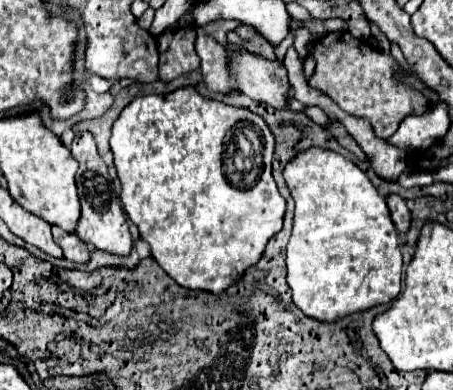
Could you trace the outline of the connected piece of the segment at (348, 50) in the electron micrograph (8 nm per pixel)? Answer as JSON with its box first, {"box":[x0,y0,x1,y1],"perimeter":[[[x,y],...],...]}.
{"box":[308,32,426,138],"perimeter":[[[330,32],[318,40],[314,60],[316,68],[308,84],[330,96],[344,112],[368,118],[378,138],[390,138],[406,116],[426,112],[426,96],[394,78],[397,61],[392,55],[374,50],[368,42],[356,40],[350,32]]]}

